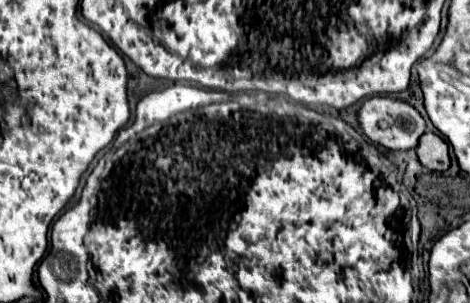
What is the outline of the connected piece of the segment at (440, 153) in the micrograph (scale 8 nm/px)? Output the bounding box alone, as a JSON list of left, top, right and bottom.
[416,131,450,171]

